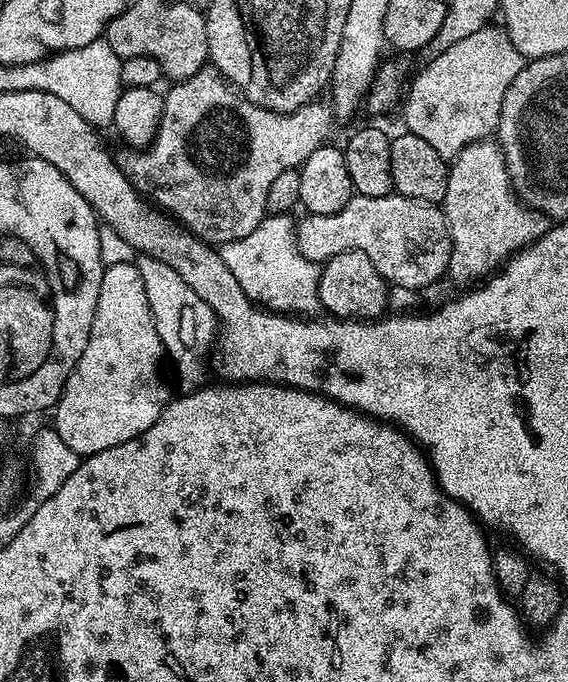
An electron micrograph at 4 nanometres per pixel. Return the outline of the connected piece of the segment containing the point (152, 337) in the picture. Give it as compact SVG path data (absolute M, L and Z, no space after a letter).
M109 263L102 274L102 290L98 290L98 306L94 310L86 350L82 350L82 358L78 358L54 409L54 429L70 450L76 451L81 458L93 456L102 450L110 450L110 446L122 446L122 442L138 440L142 433L154 426L154 422L158 422L170 399L168 388L160 377L160 356L162 358L158 330L155 329L146 289L135 263Z

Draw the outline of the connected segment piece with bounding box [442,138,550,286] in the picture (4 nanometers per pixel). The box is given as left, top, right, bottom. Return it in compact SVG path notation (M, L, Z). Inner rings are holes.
M492 138L479 140L466 146L461 150L459 156L451 161L448 170L448 189L442 207L448 223L448 233L452 239L452 253L446 276L456 284L464 284L460 286L475 286L487 280L512 253L532 244L540 236L545 236L550 227L547 214L539 212L536 208L528 207L516 195L506 170L504 151Z

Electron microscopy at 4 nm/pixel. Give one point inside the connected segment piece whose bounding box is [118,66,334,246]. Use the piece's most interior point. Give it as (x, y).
(211, 164)

